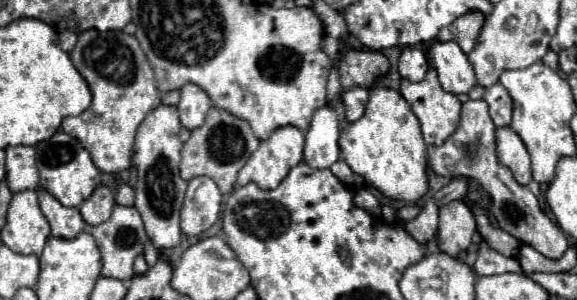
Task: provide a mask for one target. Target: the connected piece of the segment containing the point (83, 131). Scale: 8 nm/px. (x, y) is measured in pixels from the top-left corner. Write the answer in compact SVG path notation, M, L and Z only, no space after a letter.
M87 30L79 34L77 46L71 52L71 60L87 80L93 102L81 116L63 120L61 130L69 136L75 136L83 144L83 148L91 152L91 160L95 160L95 166L101 172L115 174L127 170L131 166L129 158L137 126L161 102L153 80L153 70L143 58L143 50L137 38L125 32Z

